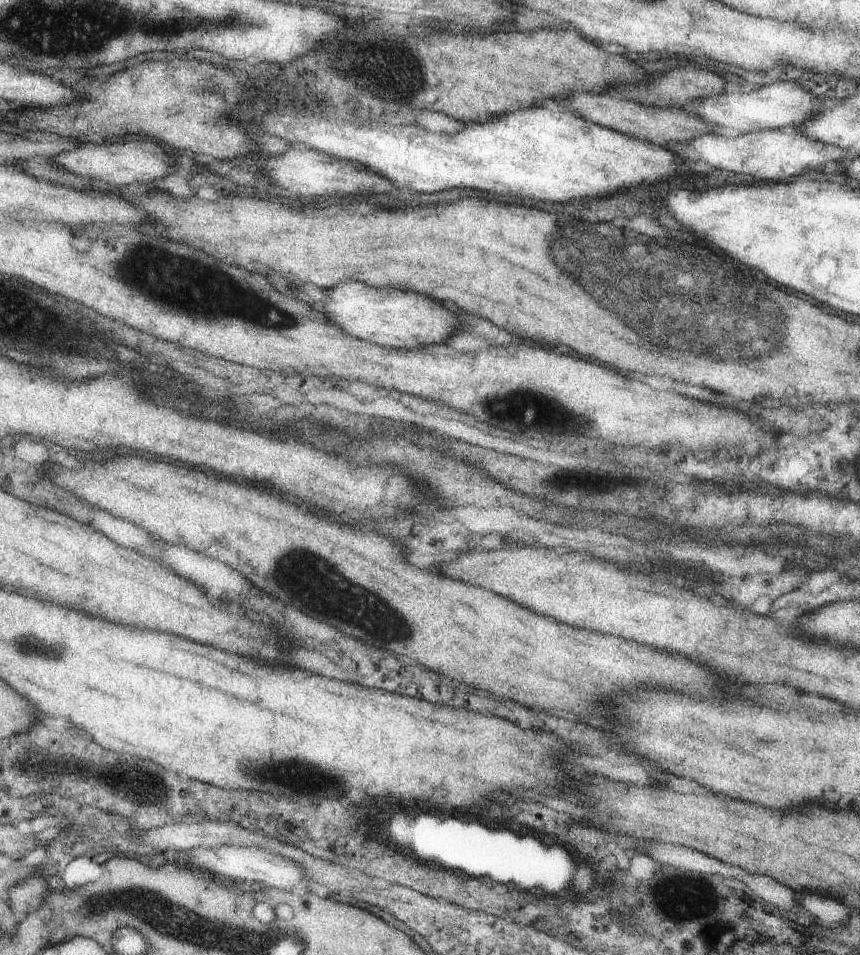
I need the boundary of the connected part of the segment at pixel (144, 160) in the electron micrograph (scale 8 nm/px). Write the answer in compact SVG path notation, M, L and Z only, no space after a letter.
M84 139L83 144L72 151L63 151L52 159L62 168L73 174L101 181L110 187L125 187L138 182L144 185L151 180L162 179L173 172L173 158L170 158L155 140L131 140L128 142L101 144L101 141Z

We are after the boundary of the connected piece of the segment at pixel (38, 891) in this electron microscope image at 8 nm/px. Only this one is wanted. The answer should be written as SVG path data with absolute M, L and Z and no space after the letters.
M35 875L6 891L7 902L15 916L22 917L36 911L43 904L49 891L45 878Z

